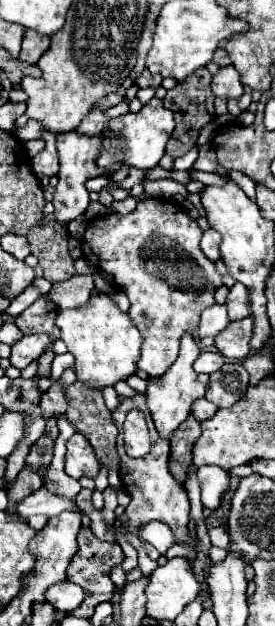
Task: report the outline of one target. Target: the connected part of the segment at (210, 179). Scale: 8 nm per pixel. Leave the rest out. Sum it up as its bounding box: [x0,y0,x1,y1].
[191,171,229,185]

